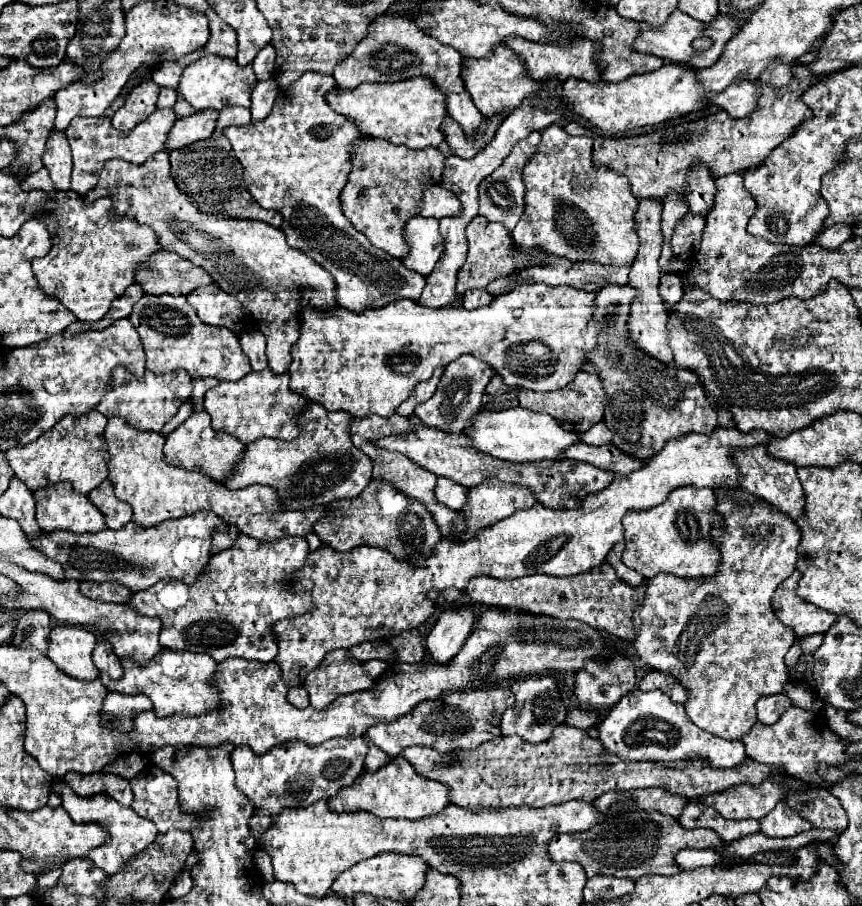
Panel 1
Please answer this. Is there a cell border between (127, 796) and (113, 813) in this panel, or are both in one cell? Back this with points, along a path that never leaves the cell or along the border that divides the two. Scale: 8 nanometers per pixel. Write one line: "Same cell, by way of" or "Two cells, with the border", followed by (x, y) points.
Two cells, with the border (64, 780), (79, 797), (91, 798), (95, 795), (108, 795), (125, 807), (131, 806)

